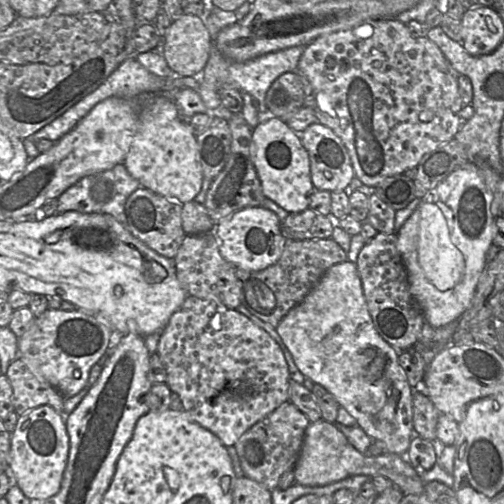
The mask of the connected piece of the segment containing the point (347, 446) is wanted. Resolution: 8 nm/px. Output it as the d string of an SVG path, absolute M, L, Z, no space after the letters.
M324 419L310 422L307 426L293 471L295 482L303 486L324 486L354 475L384 476L397 485L404 495L420 495L425 486L418 471L406 458L390 452L377 456L362 454L349 443L333 423Z

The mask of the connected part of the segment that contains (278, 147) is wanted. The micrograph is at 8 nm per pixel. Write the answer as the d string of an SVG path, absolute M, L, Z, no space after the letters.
M271 118L252 128L252 162L266 198L289 213L309 209L310 195L314 191L309 155L295 131L280 118Z

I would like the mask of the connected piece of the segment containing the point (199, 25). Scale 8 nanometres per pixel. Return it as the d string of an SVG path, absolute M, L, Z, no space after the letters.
M183 14L163 37L163 56L180 76L199 76L210 56L211 38L203 20Z

